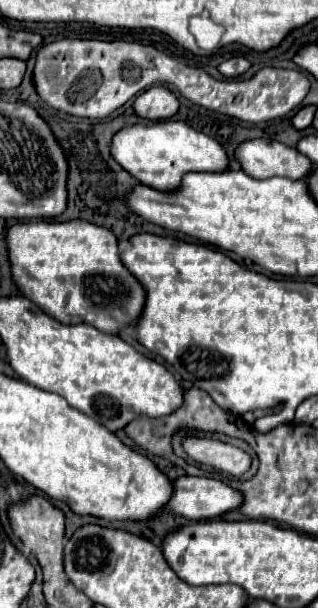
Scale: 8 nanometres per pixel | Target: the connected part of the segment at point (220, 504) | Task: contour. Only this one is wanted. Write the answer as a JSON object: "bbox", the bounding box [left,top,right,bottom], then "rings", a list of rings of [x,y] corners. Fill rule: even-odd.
{"bbox":[169,476,243,520],"rings":[[[181,476],[175,480],[175,494],[169,512],[189,520],[213,520],[225,512],[239,510],[243,494],[223,480],[205,476]]]}

